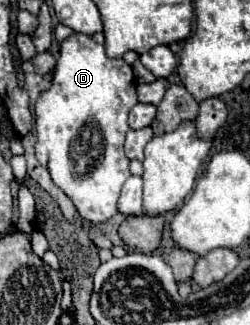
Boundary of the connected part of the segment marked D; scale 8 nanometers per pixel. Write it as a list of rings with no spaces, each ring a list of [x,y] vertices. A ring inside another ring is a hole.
[[[72,33],[66,41],[62,41],[60,45],[60,59],[56,63],[56,69],[54,69],[54,79],[52,79],[52,85],[50,89],[42,91],[36,105],[34,105],[34,113],[36,113],[36,135],[38,135],[38,141],[36,141],[36,157],[38,161],[50,171],[50,177],[54,181],[56,187],[60,187],[68,197],[70,201],[76,205],[78,213],[86,219],[86,221],[92,221],[92,223],[104,223],[108,221],[116,211],[118,211],[118,197],[120,197],[120,189],[124,185],[124,181],[130,177],[130,169],[128,169],[128,157],[124,155],[124,137],[128,133],[128,111],[138,103],[136,99],[136,81],[134,81],[134,71],[132,67],[124,61],[124,59],[112,59],[106,55],[106,49],[104,45],[98,45],[92,37],[88,35],[82,35],[82,33]]]

